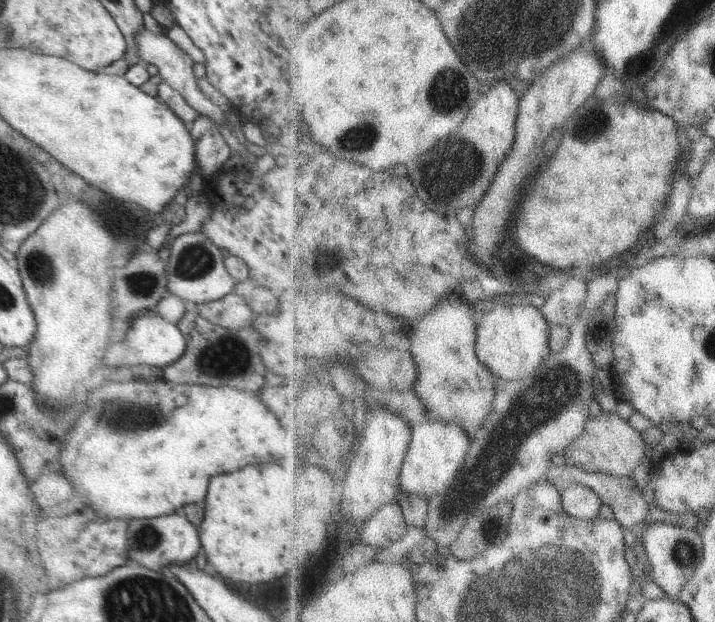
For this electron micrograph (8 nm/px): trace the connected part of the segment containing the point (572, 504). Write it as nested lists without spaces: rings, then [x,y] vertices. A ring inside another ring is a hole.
[[[578,484],[563,490],[563,502],[567,512],[580,519],[600,517],[602,498],[587,485]]]

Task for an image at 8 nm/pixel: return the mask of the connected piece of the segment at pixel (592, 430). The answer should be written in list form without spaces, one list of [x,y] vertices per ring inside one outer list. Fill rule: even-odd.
[[[602,411],[598,417],[588,422],[583,437],[578,438],[567,449],[563,460],[590,473],[630,477],[638,470],[638,466],[644,464],[646,454],[648,454],[648,444],[629,420],[624,420],[620,414]]]

